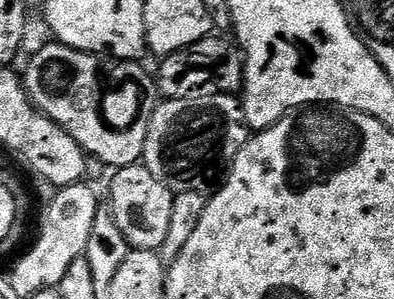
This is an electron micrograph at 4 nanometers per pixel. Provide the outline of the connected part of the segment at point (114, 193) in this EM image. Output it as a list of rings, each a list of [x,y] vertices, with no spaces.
[[[141,162],[118,168],[112,175],[107,204],[115,214],[115,222],[119,222],[119,230],[123,230],[123,238],[127,238],[130,249],[158,251],[163,246],[163,238],[167,238],[174,192]]]

